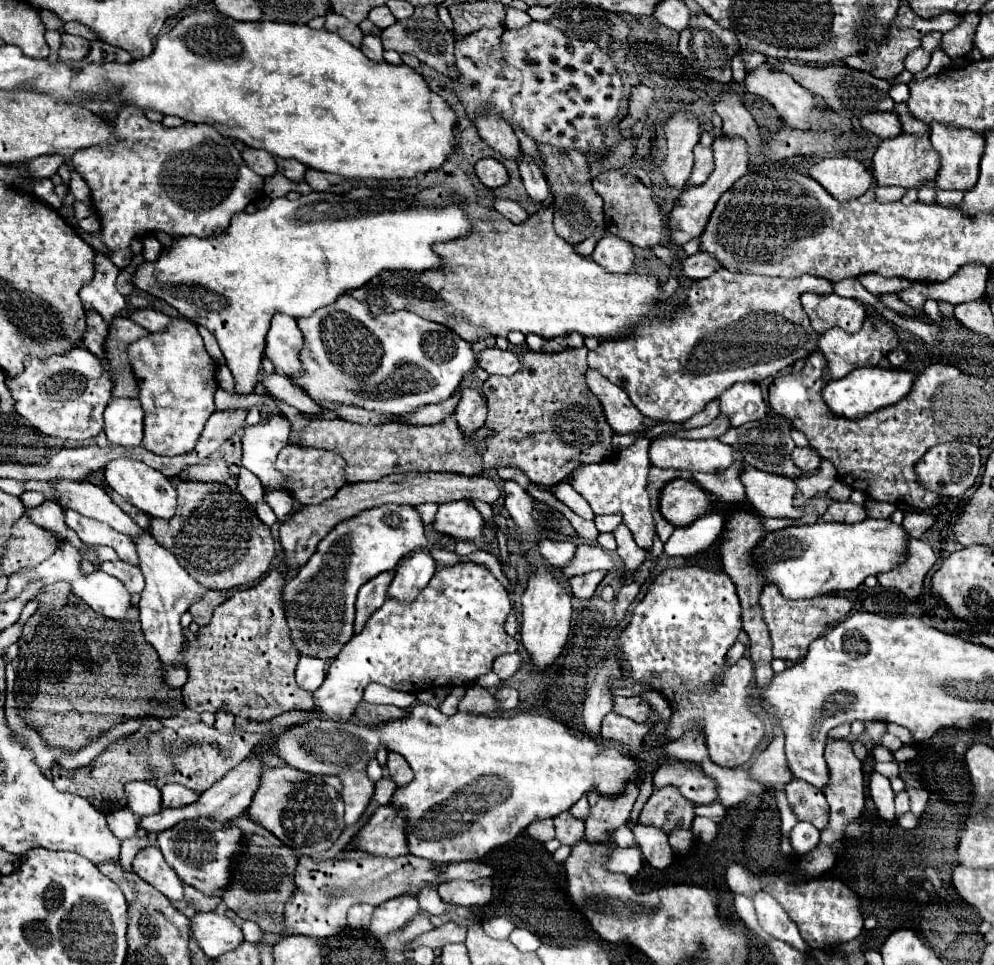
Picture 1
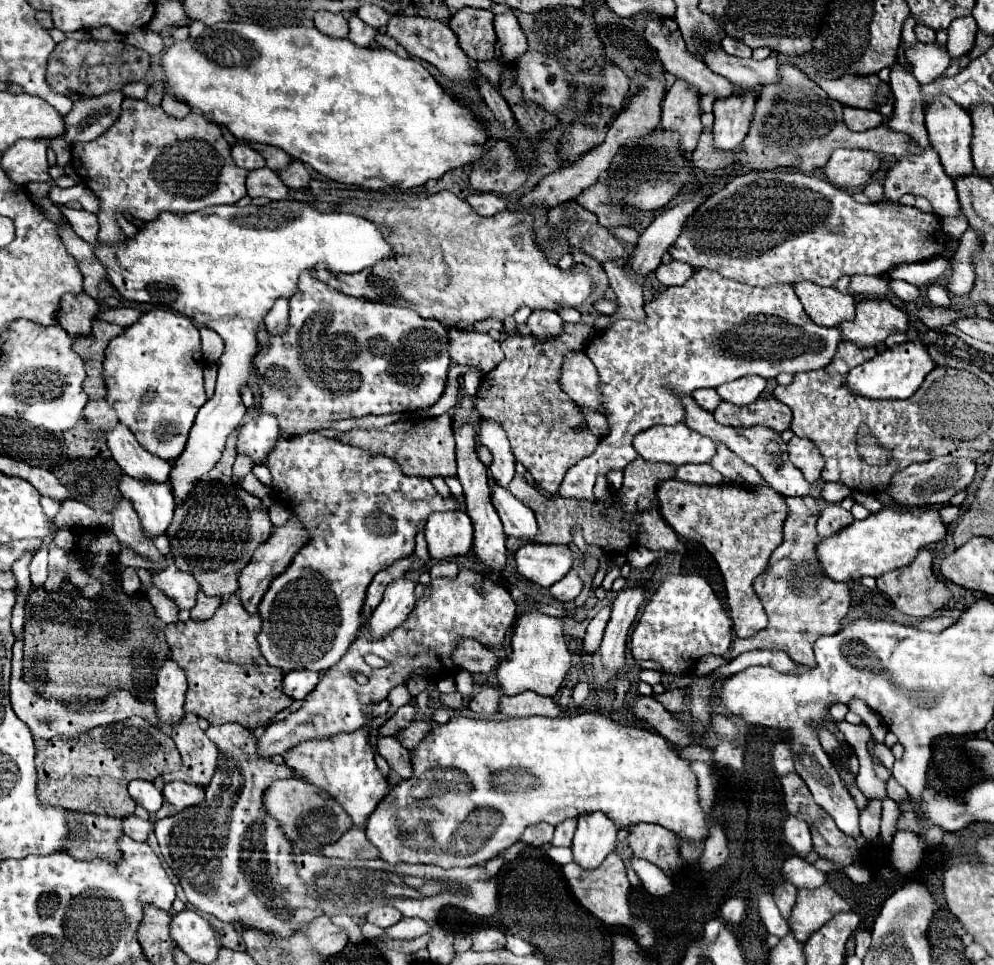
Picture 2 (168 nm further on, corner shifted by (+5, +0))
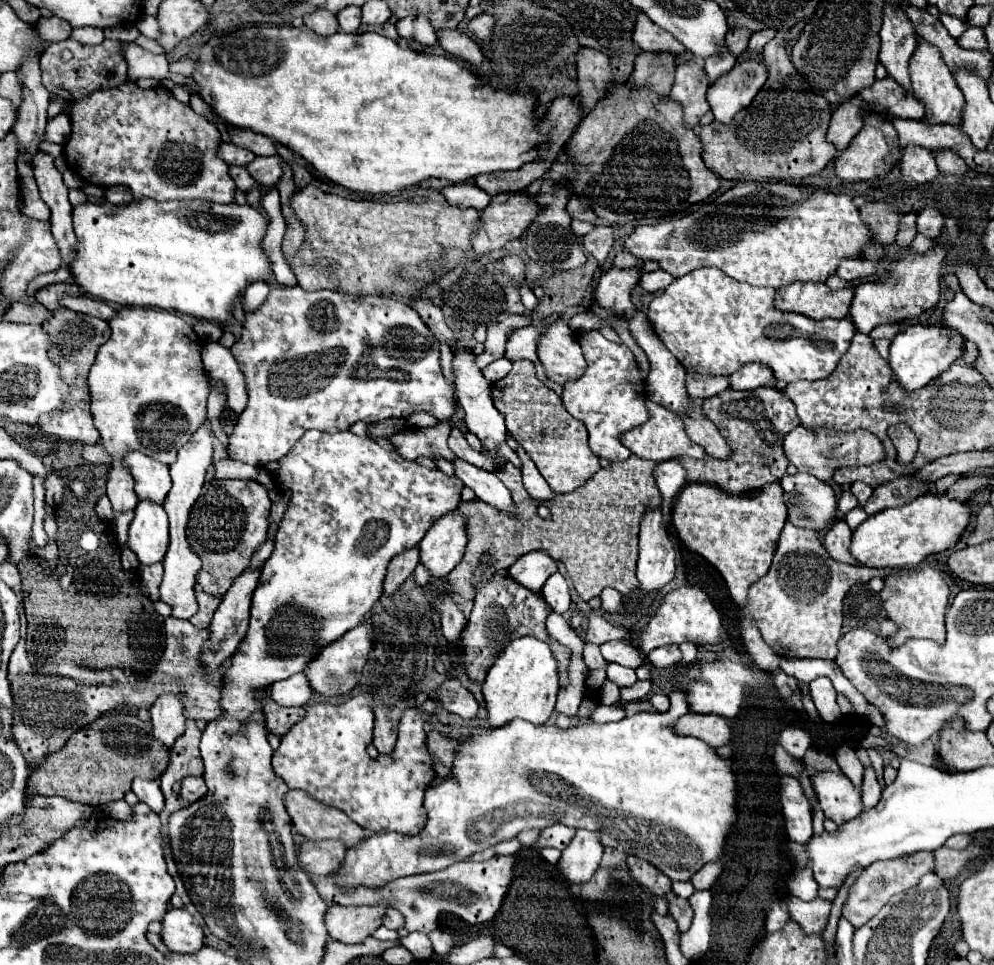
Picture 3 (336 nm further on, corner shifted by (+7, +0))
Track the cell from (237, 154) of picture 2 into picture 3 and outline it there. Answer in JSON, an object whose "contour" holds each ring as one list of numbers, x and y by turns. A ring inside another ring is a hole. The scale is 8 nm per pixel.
{"contour":[[222,143,220,149,218,149,218,157,224,159,228,165,242,165,246,167,248,163,254,161,254,153,252,151,246,151,244,147,238,147,234,143]]}

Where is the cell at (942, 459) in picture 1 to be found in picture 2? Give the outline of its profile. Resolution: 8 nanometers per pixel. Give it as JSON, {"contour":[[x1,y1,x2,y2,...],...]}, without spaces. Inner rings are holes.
{"contour":[[952,455,944,459,932,459,928,463,912,463,902,471,896,471,892,475,892,481,886,495,892,497,892,501,900,507,924,507,924,505,938,505,948,503,958,491,968,487,974,479,974,461,972,459,956,459]]}

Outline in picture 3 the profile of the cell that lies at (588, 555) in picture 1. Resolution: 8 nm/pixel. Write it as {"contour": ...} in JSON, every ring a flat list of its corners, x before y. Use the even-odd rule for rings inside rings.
{"contour":[[532,551,522,555,510,567,510,577,530,591,540,591,546,579,556,571,558,571,558,565,550,555,546,555,546,551]]}

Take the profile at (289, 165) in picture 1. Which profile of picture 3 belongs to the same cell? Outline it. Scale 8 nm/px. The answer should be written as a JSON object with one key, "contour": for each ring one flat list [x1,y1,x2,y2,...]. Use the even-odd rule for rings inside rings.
{"contour":[[232,129,230,137,232,137,232,141,238,147,246,147,252,153,256,153,258,157,278,155,276,145,268,137,264,137,264,135,258,135,258,133,252,133,252,131,242,131,242,129]]}

